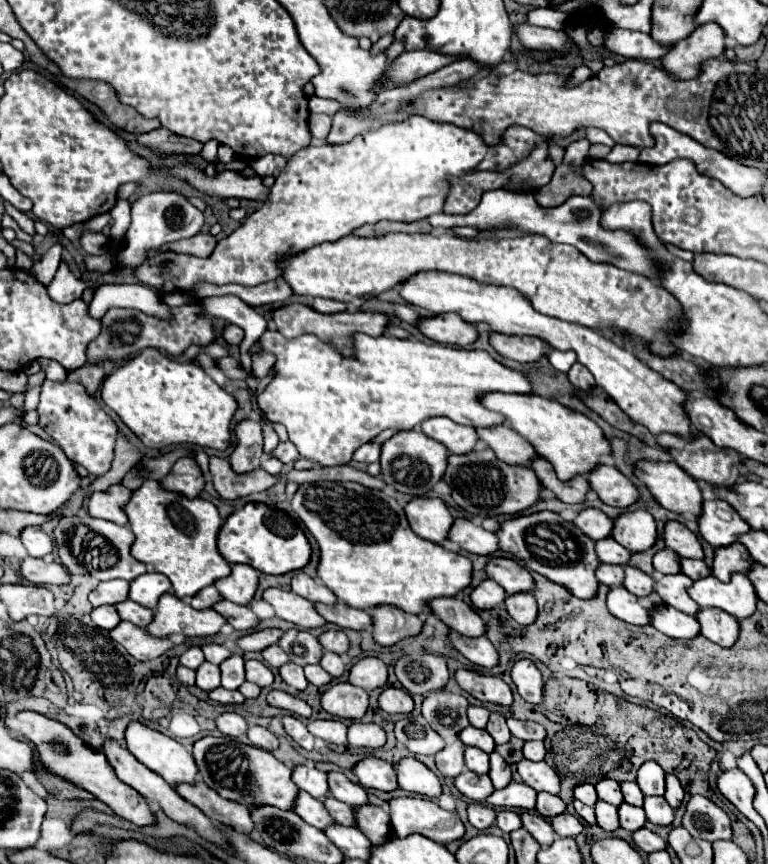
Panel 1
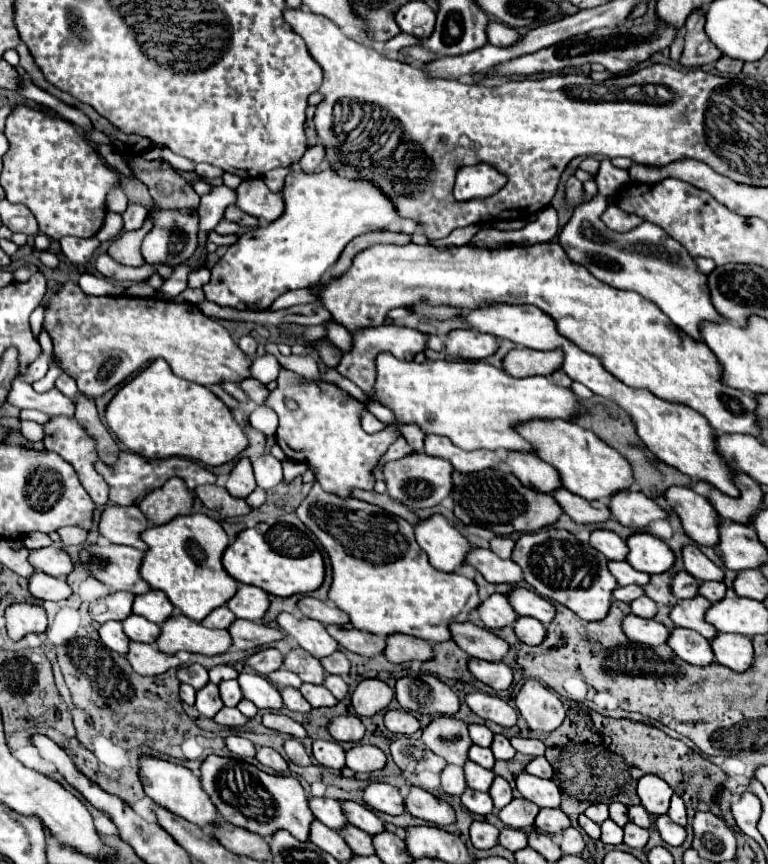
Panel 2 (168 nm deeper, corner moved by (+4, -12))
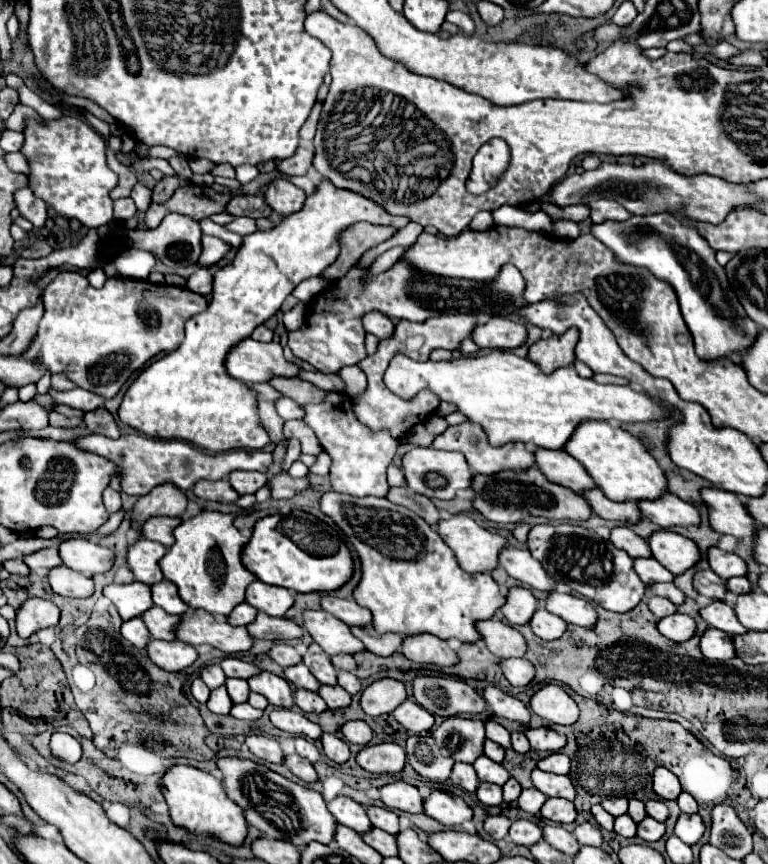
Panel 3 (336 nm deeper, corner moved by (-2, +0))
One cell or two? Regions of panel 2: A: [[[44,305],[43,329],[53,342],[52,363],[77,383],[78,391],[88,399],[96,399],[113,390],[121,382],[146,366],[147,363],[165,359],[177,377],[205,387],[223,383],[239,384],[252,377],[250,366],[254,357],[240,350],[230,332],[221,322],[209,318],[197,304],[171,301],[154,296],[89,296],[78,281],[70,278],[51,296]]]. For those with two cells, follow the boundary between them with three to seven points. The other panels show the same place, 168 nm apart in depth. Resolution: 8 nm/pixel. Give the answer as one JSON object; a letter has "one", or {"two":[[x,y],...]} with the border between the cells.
{"A":"one"}

